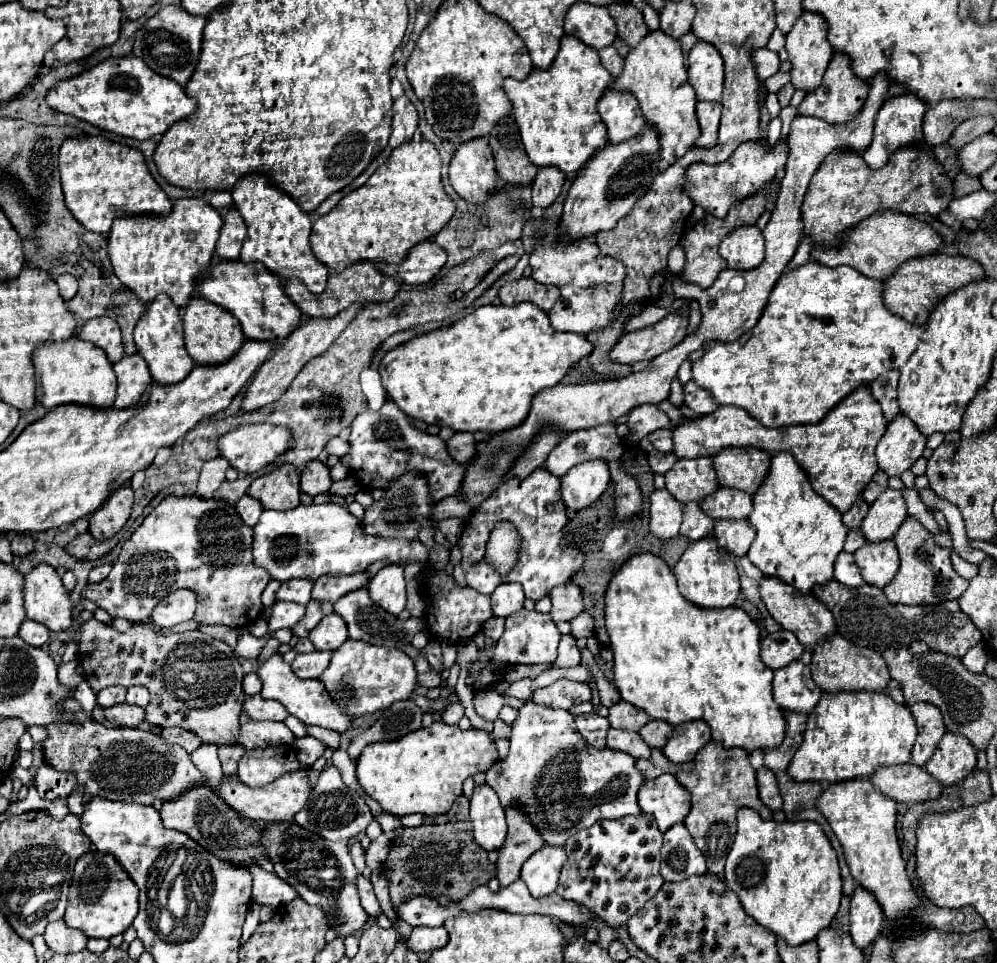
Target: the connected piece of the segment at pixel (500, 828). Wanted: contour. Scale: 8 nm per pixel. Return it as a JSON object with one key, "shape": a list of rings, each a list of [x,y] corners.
{"shape":[[[476,784],[474,786],[472,798],[470,798],[470,820],[474,826],[474,840],[484,850],[502,848],[504,838],[506,838],[506,816],[504,816],[504,808],[502,808],[496,792],[488,784]]]}

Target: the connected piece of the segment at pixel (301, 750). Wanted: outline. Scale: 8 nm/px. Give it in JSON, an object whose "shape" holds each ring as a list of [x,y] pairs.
{"shape":[[[304,736],[304,738],[296,738],[296,744],[294,744],[294,750],[298,754],[298,760],[302,764],[304,770],[308,770],[314,760],[318,760],[320,756],[324,756],[324,750],[326,750],[326,744],[312,738],[312,736]]]}

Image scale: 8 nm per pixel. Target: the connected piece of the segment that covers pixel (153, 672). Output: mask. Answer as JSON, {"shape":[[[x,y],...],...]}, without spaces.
{"shape":[[[92,618],[80,626],[78,658],[94,694],[106,686],[146,686],[150,690],[146,720],[152,726],[178,726],[194,732],[206,744],[238,746],[240,712],[246,700],[242,692],[244,672],[226,642],[200,630],[160,634],[154,622],[116,632]]]}

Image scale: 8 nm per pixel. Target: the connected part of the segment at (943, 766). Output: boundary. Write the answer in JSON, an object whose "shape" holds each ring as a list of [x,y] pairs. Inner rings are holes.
{"shape":[[[946,732],[924,768],[944,786],[956,784],[956,780],[962,780],[976,768],[976,748],[966,736]]]}

